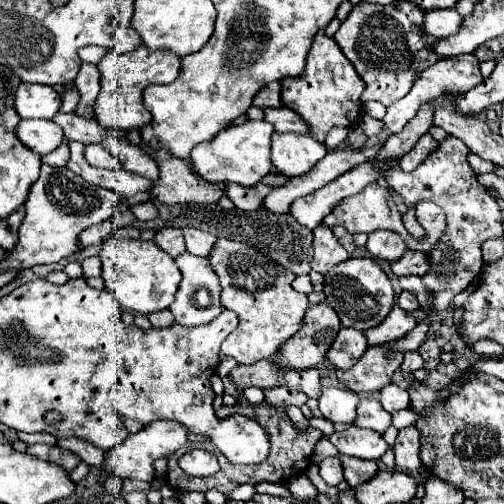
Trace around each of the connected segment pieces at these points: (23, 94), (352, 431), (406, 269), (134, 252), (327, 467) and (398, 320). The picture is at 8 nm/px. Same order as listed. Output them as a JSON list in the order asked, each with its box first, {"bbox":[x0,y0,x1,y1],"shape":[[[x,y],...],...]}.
[{"bbox":[15,83,61,119],"shape":[[[19,83],[15,109],[21,119],[53,119],[61,109],[61,95],[49,85]]]},{"bbox":[329,425,389,459],"shape":[[[351,425],[349,429],[341,433],[333,433],[329,441],[337,447],[339,453],[359,457],[359,459],[381,459],[383,453],[389,449],[383,435],[371,429],[361,429],[357,425]]]},{"bbox":[391,249,427,277],"shape":[[[407,249],[401,259],[391,261],[391,269],[397,277],[401,275],[423,275],[427,273],[427,255]]]},{"bbox":[99,237,181,315],"shape":[[[109,237],[99,251],[99,259],[107,289],[115,293],[125,309],[149,315],[153,311],[169,309],[169,305],[173,303],[181,281],[181,271],[175,265],[175,259],[159,249],[155,241]]]},{"bbox":[319,457,343,485],"shape":[[[327,457],[319,463],[319,475],[327,485],[339,485],[343,481],[343,469],[337,457]]]},{"bbox":[365,307,417,345],"shape":[[[393,307],[391,313],[387,315],[387,319],[383,319],[383,323],[365,331],[365,337],[367,337],[369,345],[381,345],[381,343],[387,343],[391,339],[405,335],[407,331],[411,331],[411,327],[415,327],[415,323],[417,321],[409,313],[405,313],[399,307]]]}]

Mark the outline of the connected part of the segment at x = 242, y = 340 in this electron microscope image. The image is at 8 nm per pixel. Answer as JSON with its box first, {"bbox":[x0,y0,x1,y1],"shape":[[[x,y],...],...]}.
{"bbox":[209,239,309,365],"shape":[[[231,239],[215,241],[209,263],[221,283],[221,305],[235,311],[239,317],[239,327],[221,343],[221,353],[245,365],[273,357],[279,347],[301,329],[309,305],[307,295],[291,287],[295,275],[279,267],[273,259],[267,259],[267,255],[255,247]]]}

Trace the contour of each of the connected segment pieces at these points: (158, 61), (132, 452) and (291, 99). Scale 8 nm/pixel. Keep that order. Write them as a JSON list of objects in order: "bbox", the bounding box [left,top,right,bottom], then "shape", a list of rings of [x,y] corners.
[{"bbox":[95,45,181,131],"shape":[[[141,45],[137,51],[131,51],[131,53],[109,51],[99,63],[101,93],[95,103],[97,123],[111,129],[123,129],[123,131],[145,127],[151,121],[151,113],[147,113],[143,105],[143,91],[155,83],[161,83],[161,85],[173,83],[179,75],[179,67],[181,67],[179,57],[167,49],[151,51],[145,45]]]},{"bbox":[101,421,187,485],"shape":[[[159,421],[159,423],[149,423],[143,431],[129,435],[127,441],[123,441],[121,445],[117,445],[111,453],[107,453],[105,459],[105,467],[101,471],[101,483],[107,485],[111,475],[119,475],[121,479],[139,479],[139,481],[147,481],[151,483],[155,479],[155,469],[153,469],[153,461],[157,457],[167,457],[171,453],[175,453],[177,449],[181,449],[187,443],[187,429],[179,427],[179,423],[169,423],[169,421]]]},{"bbox":[281,31,365,143],"shape":[[[319,31],[313,39],[303,75],[287,77],[281,81],[281,85],[283,85],[281,91],[283,105],[293,109],[309,125],[309,135],[315,137],[319,143],[325,143],[325,135],[333,127],[357,125],[359,115],[363,113],[361,95],[365,91],[365,83],[351,67],[351,61],[343,55],[335,39],[323,35],[323,31]]]}]

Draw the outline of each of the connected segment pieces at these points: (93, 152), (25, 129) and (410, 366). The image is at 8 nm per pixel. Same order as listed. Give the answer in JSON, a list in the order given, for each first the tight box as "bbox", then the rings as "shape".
[{"bbox":[85,145,121,169],"shape":[[[87,145],[85,147],[85,159],[89,165],[95,165],[95,167],[105,167],[105,169],[121,167],[119,159],[103,145]]]},{"bbox":[17,121,63,155],"shape":[[[21,121],[17,137],[35,153],[45,155],[63,143],[63,129],[53,121]]]},{"bbox":[401,351,423,373],"shape":[[[417,351],[407,353],[407,357],[405,357],[403,363],[401,363],[401,369],[403,369],[405,373],[415,371],[415,369],[421,369],[421,367],[423,367],[423,359],[421,359],[421,355],[419,355]]]}]

